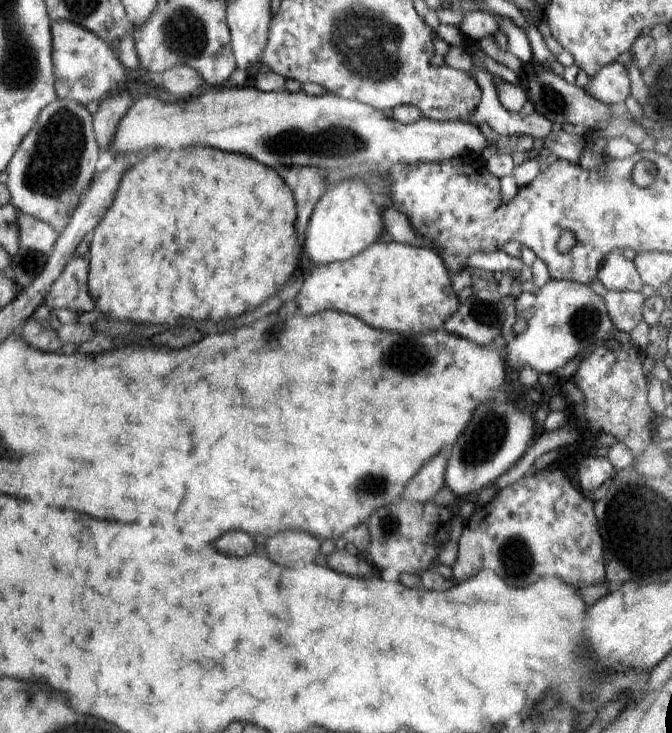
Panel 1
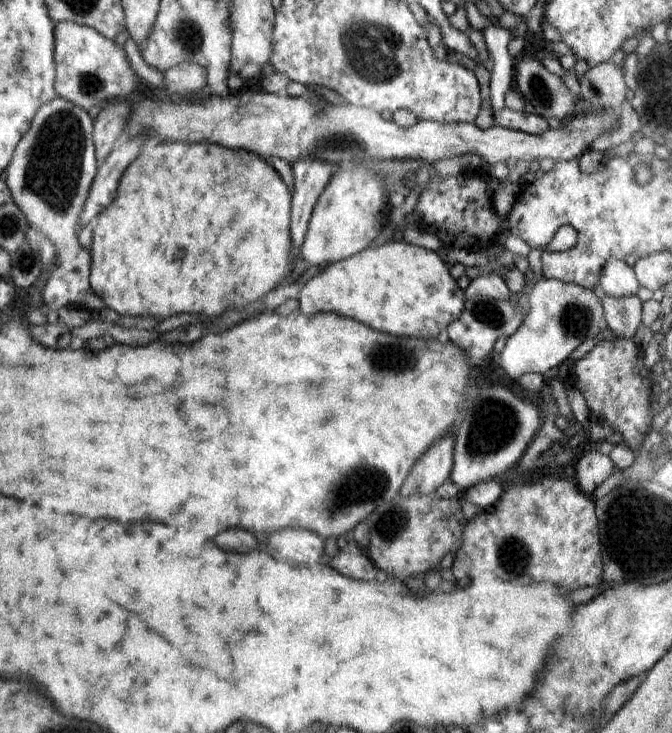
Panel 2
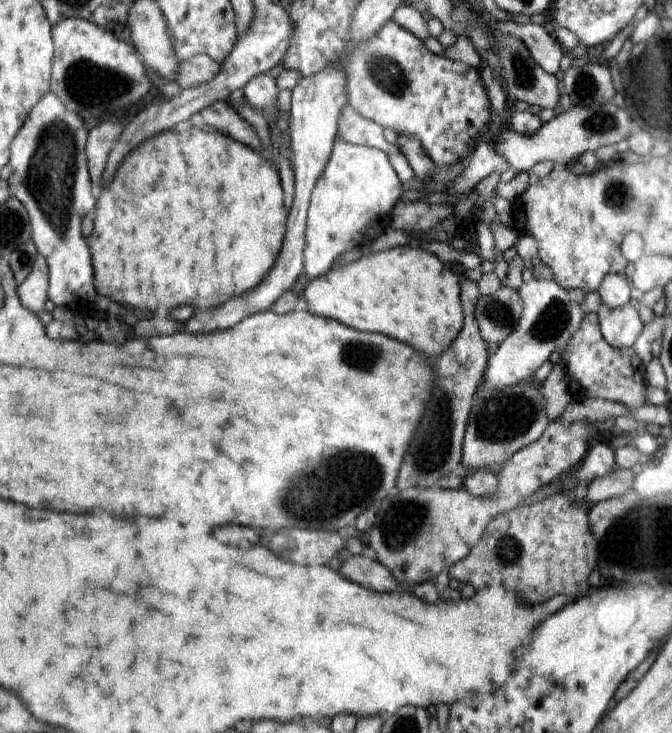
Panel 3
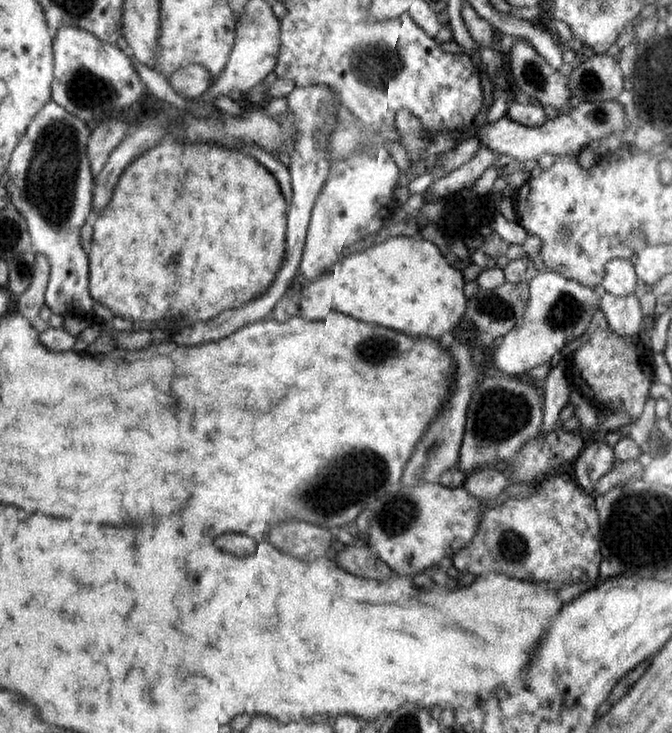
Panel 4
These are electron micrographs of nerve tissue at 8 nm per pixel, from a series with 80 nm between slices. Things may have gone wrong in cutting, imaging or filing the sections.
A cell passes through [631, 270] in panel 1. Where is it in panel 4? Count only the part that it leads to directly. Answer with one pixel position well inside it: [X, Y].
[621, 280]

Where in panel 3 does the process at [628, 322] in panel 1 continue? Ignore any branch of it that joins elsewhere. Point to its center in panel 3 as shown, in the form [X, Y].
[621, 328]

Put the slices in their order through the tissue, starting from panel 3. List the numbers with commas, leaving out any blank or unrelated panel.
3, 4, 2, 1

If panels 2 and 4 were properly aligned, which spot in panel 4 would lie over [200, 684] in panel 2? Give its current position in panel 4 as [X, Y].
[198, 691]

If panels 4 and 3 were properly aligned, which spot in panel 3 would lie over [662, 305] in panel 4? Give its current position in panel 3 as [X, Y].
[660, 312]

